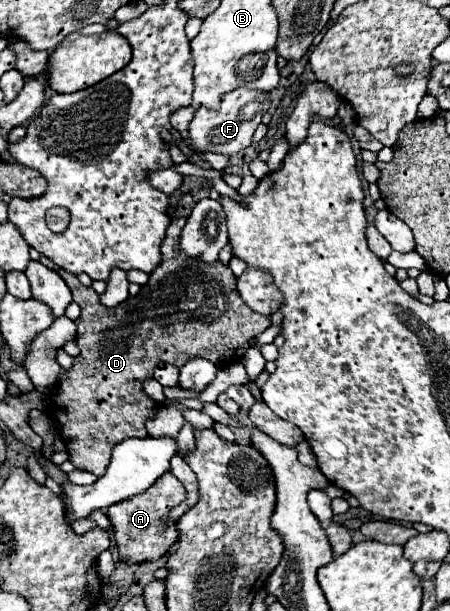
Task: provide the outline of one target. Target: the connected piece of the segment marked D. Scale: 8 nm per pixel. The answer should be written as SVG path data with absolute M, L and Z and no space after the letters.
M186 216L172 220L162 242L162 264L150 274L150 280L146 286L142 286L140 294L136 298L128 298L126 304L120 304L118 308L102 308L94 288L82 286L74 274L56 268L56 272L68 284L74 302L82 308L82 316L76 320L76 344L80 348L80 356L74 358L74 368L66 372L66 380L58 384L58 390L54 390L50 418L58 420L60 436L70 454L70 462L78 470L88 470L96 476L102 476L110 464L110 454L116 444L132 436L144 436L144 422L154 416L156 402L142 392L142 382L152 376L152 370L158 364L169 363L181 367L194 356L206 358L216 366L238 362L250 348L250 340L270 326L270 316L254 312L240 298L236 290L236 276L228 264L222 264L220 260L206 264L182 252L180 234L186 220Z

